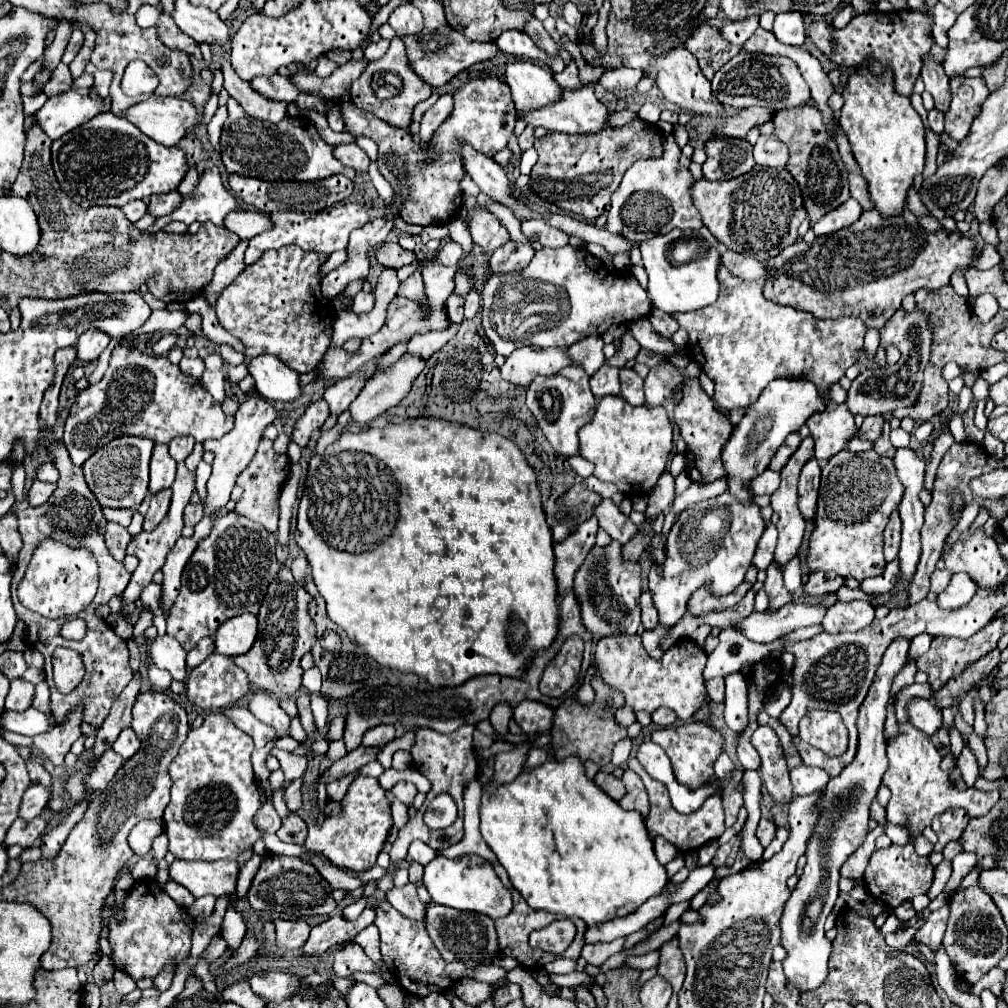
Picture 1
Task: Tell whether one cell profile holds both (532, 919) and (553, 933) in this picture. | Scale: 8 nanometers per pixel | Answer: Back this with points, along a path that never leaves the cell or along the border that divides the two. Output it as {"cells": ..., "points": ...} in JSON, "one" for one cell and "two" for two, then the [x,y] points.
{"cells":"two","points":[[559,917],[551,924],[545,925],[542,929],[533,931],[531,933],[531,942],[533,949],[551,951],[553,954],[560,956]]}

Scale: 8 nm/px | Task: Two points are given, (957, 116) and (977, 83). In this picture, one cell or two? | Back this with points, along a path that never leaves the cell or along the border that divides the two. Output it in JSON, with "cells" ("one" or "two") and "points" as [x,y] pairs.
{"cells":"one","points":[[959,108],[975,100]]}

